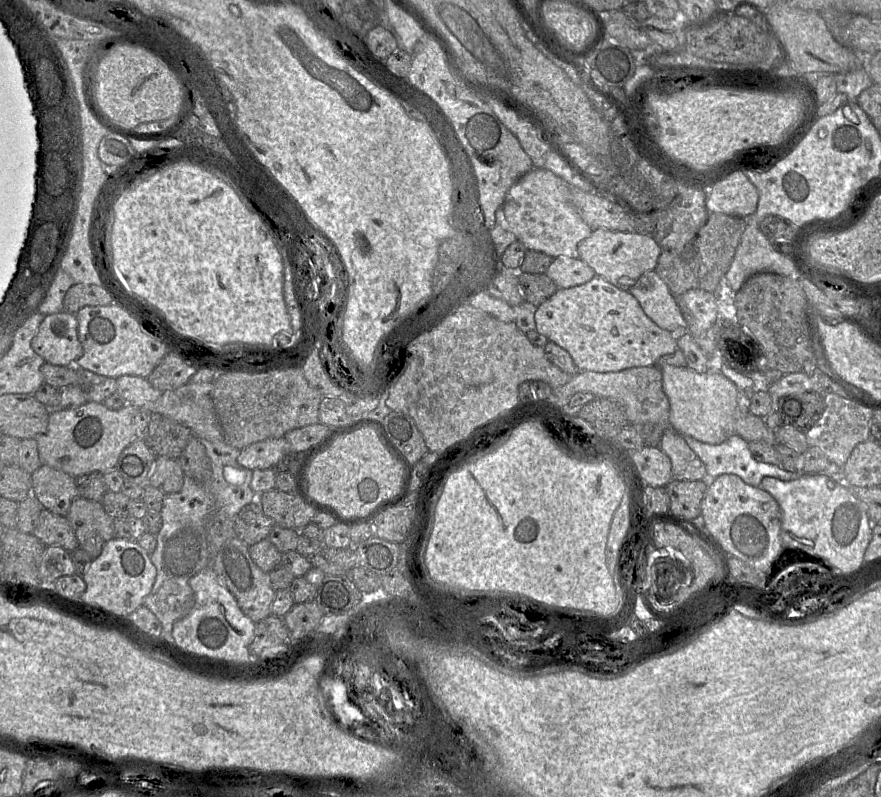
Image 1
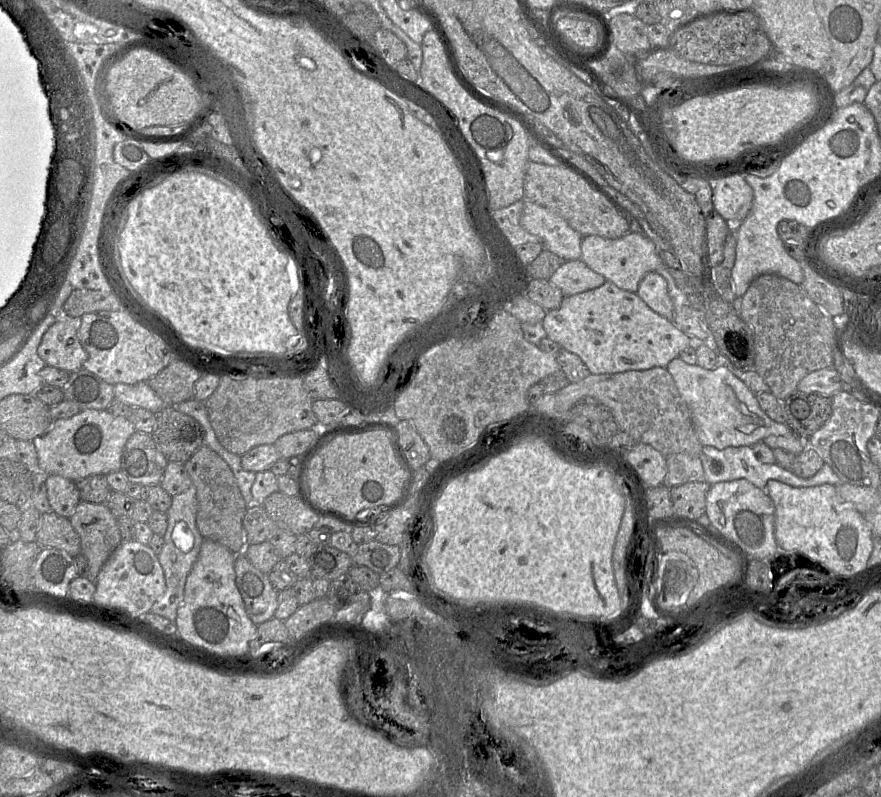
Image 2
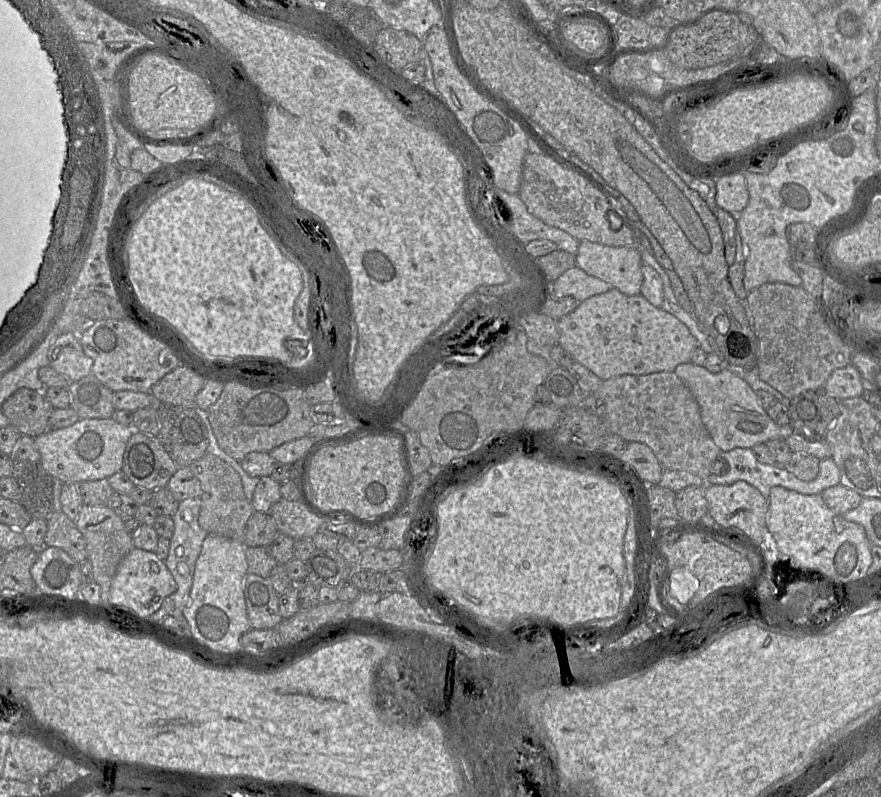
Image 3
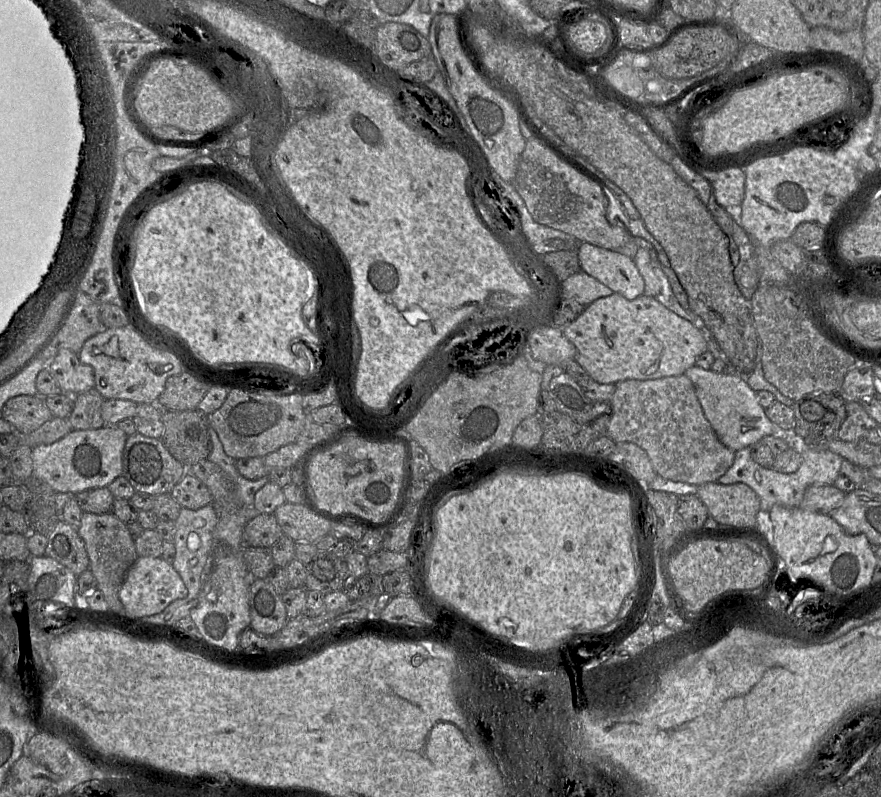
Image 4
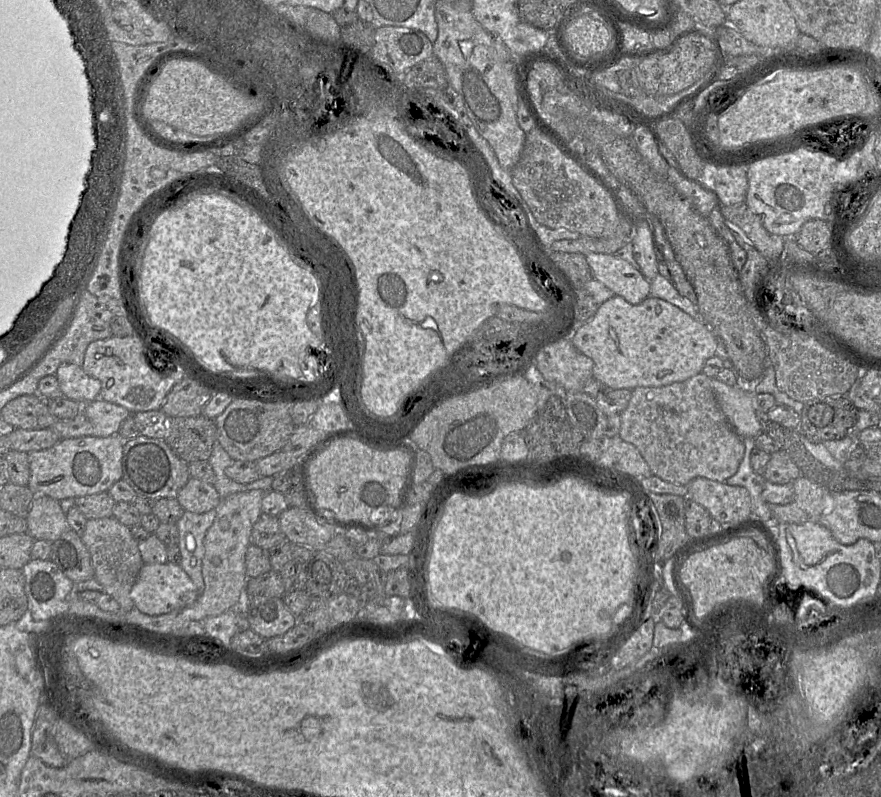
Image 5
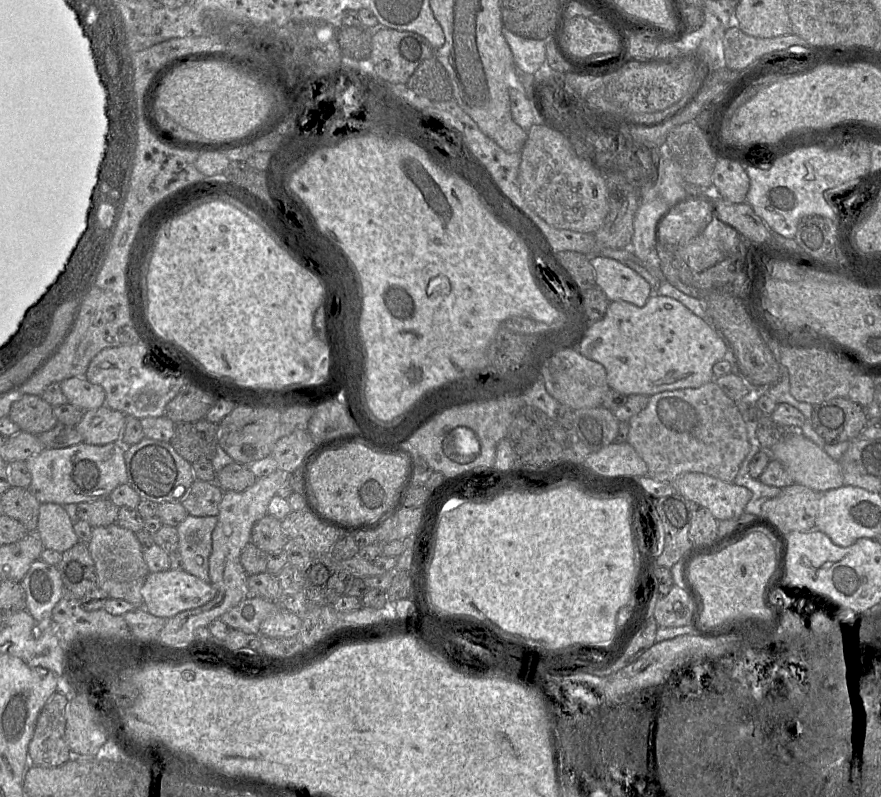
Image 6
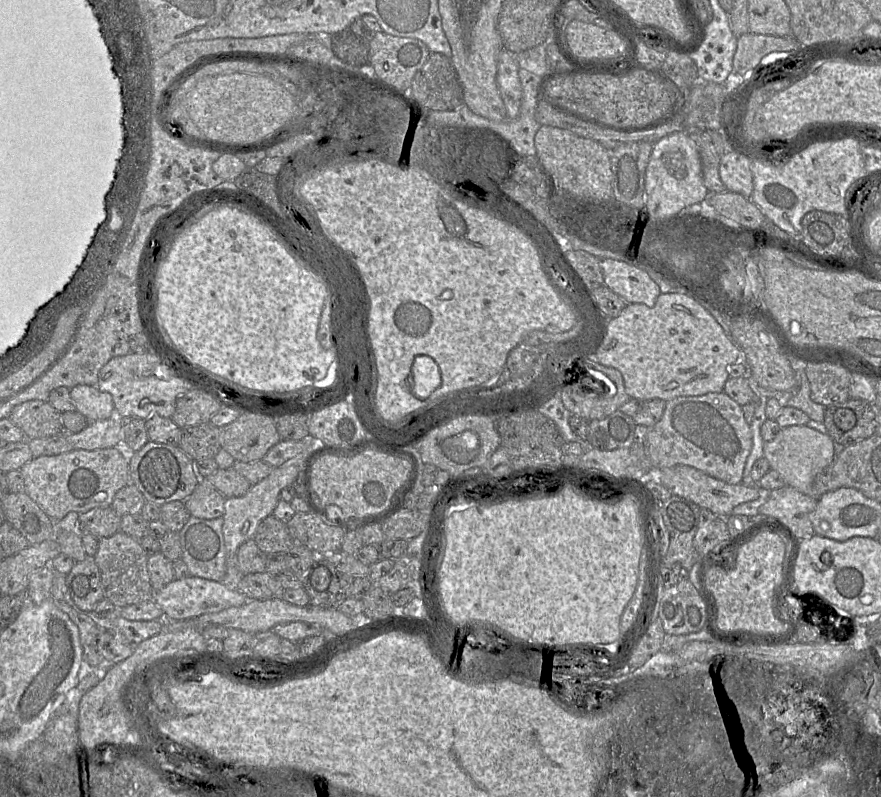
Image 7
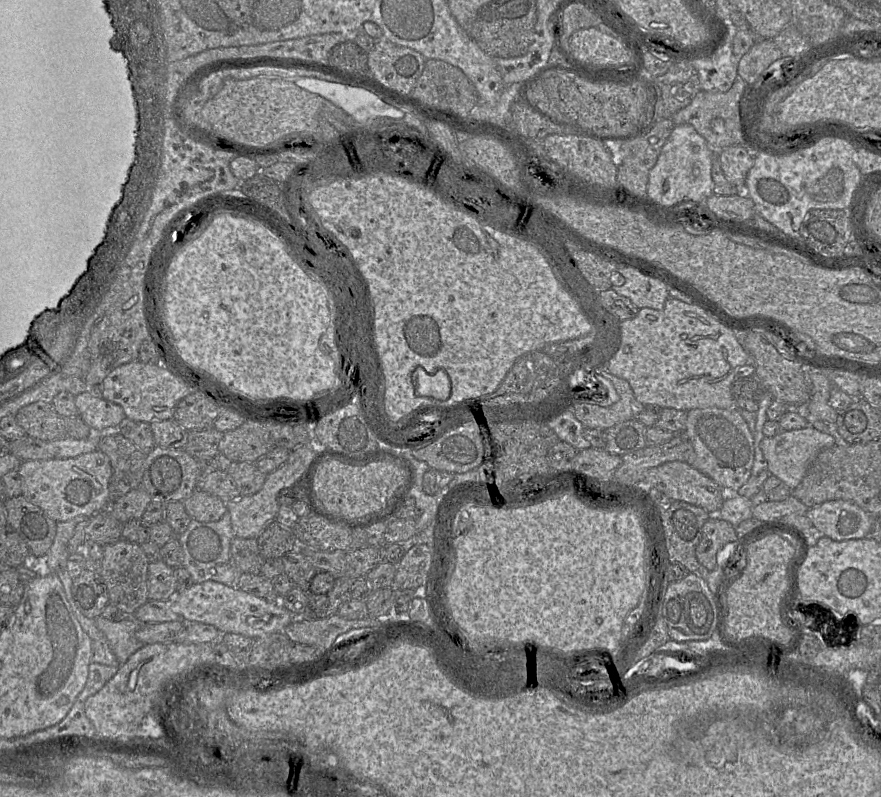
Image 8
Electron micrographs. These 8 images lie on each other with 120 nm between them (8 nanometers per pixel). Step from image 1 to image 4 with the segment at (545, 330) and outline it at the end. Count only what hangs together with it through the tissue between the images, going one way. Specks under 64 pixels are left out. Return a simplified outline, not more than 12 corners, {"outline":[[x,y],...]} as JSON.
{"outline":[[646,295],[586,306],[562,332],[594,381],[682,375],[699,329]]}

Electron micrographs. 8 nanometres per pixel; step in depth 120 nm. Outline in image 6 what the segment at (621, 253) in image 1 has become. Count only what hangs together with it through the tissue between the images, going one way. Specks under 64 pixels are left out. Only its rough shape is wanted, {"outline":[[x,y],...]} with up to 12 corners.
{"outline":[[589,257],[611,301],[642,307],[654,289],[608,257]]}

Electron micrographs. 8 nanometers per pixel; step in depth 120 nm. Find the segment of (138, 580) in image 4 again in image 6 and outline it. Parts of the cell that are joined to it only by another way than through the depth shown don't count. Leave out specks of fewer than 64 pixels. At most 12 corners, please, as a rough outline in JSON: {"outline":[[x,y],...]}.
{"outline":[[184,570],[149,573],[143,608],[169,619],[203,606],[215,588]]}

